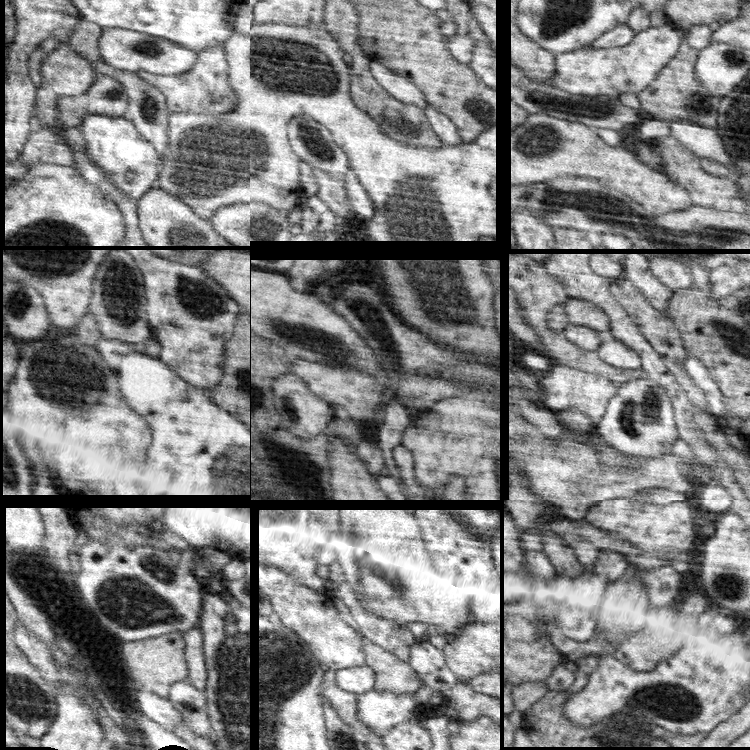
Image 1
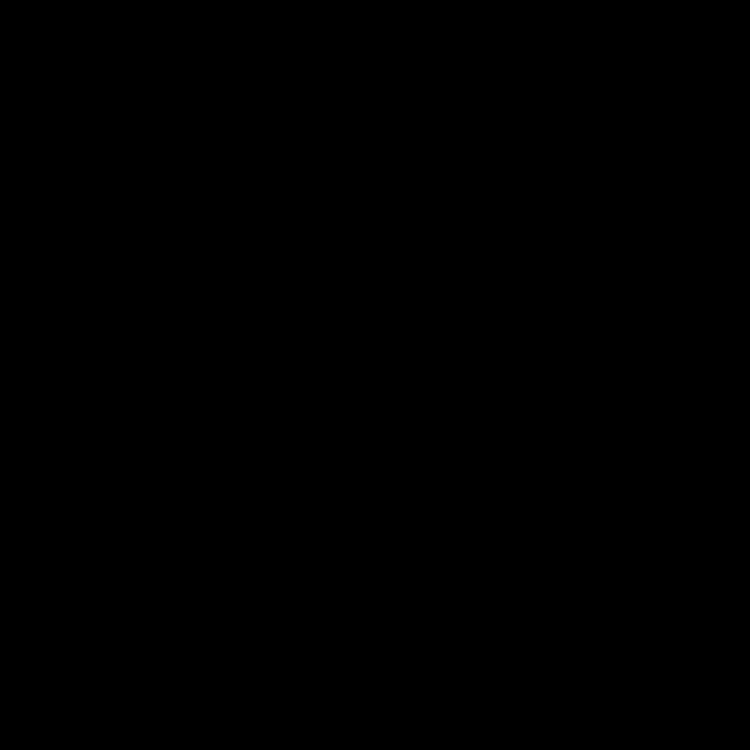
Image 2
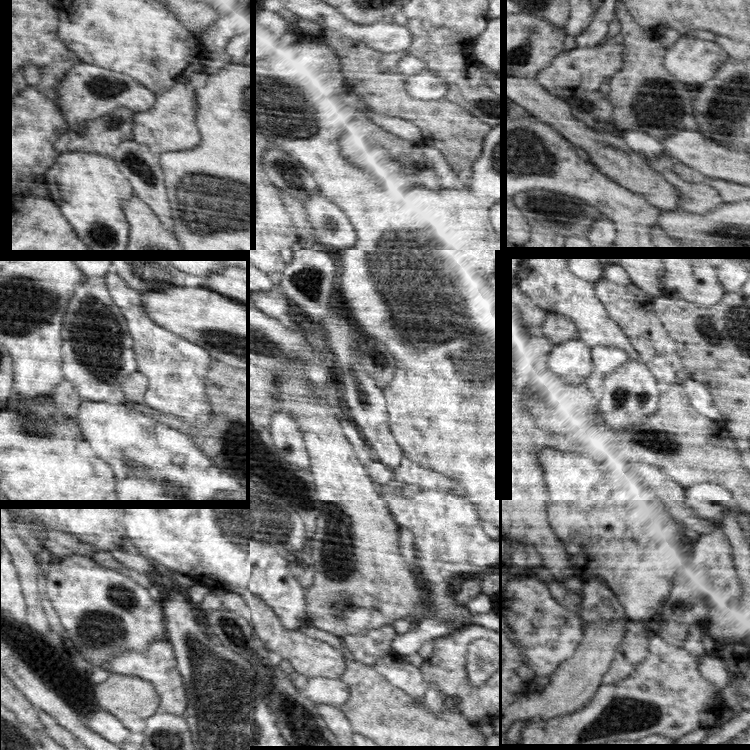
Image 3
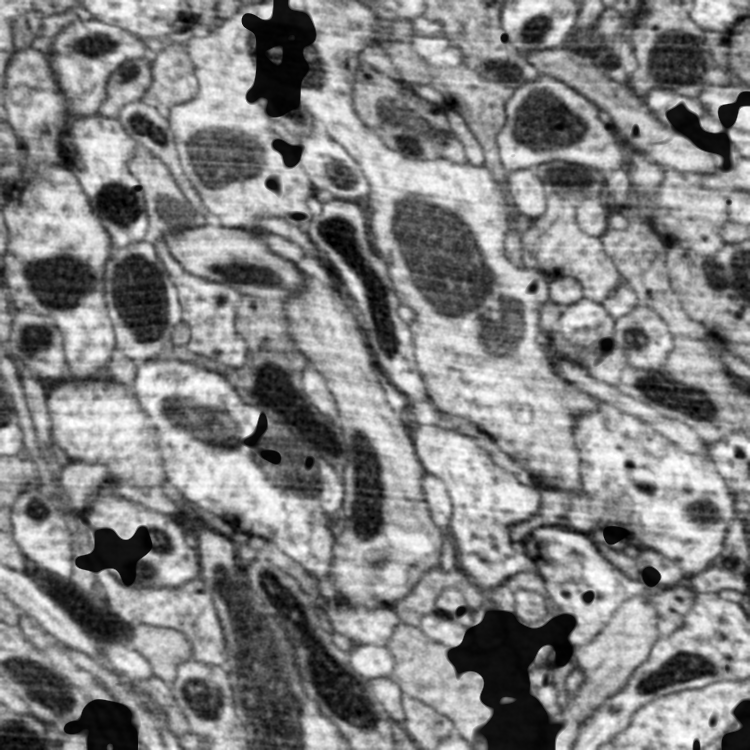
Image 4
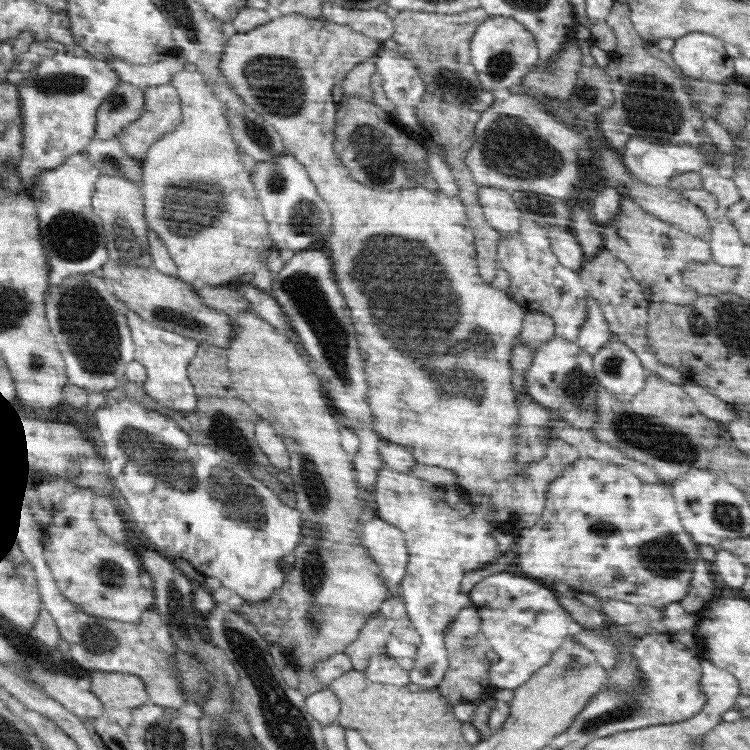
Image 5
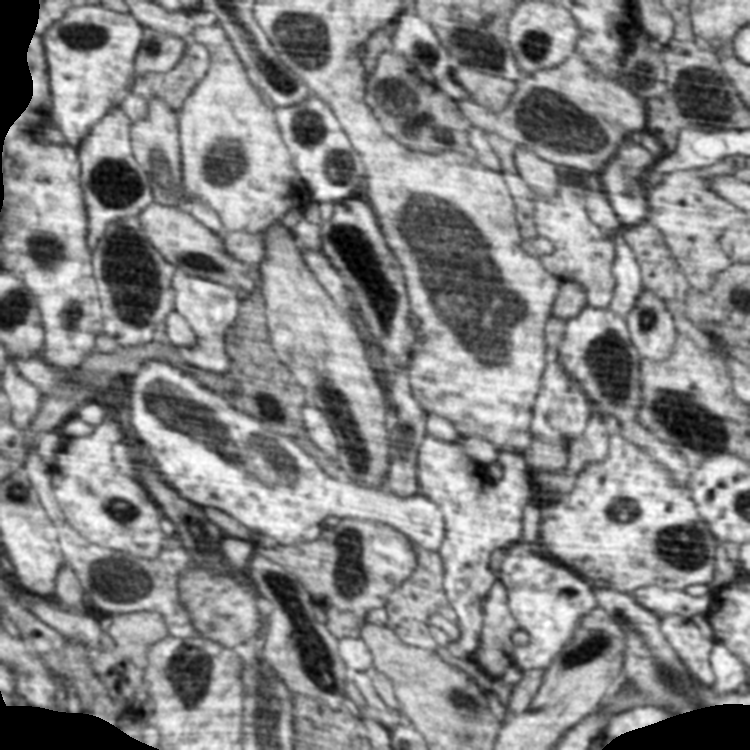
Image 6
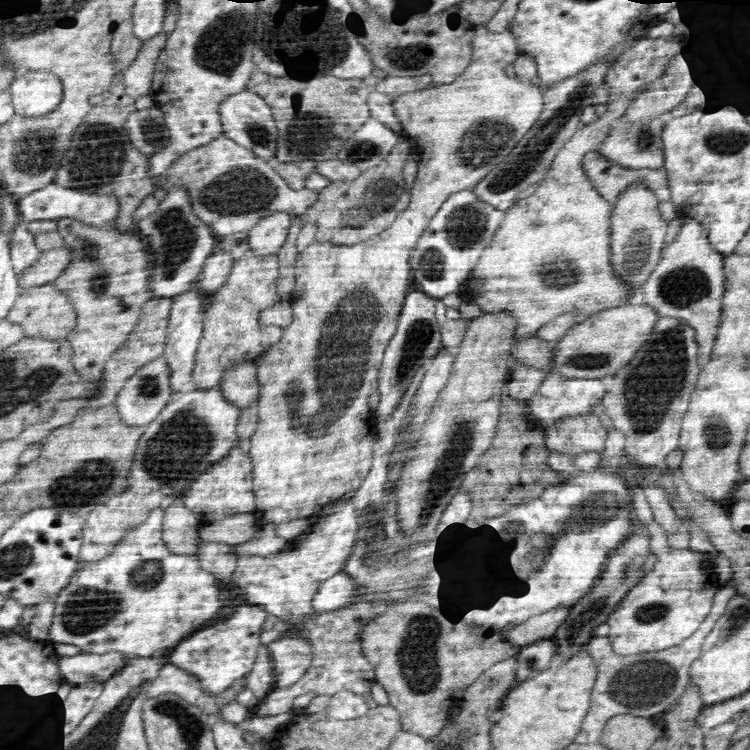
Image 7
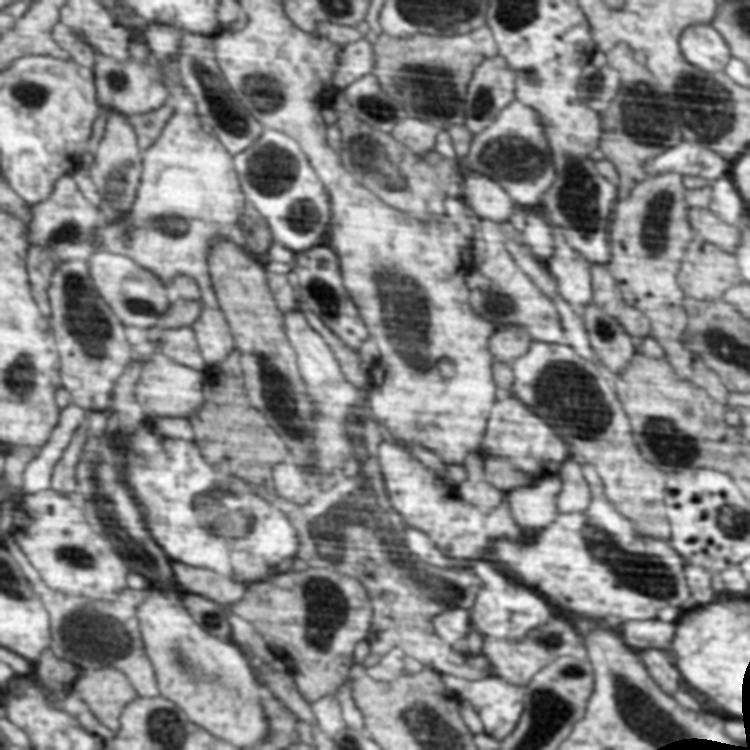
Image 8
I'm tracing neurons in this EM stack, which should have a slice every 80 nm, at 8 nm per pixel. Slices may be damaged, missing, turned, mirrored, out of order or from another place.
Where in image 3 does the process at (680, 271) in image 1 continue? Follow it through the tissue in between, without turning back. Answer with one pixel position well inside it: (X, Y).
(416, 263)

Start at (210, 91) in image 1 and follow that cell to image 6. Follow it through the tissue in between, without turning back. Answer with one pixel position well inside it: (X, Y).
(174, 87)

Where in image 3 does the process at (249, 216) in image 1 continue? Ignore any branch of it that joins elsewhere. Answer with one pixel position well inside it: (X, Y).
(236, 284)

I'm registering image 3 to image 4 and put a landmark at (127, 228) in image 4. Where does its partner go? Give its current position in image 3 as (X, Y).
(88, 267)

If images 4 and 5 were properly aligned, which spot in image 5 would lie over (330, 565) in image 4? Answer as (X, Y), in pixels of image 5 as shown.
(283, 609)

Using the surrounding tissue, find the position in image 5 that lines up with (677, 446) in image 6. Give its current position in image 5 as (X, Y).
(650, 460)

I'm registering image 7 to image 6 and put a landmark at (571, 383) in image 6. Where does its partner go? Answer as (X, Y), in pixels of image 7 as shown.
(214, 465)

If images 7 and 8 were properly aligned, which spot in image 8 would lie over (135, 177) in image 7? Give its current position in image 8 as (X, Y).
(611, 137)

